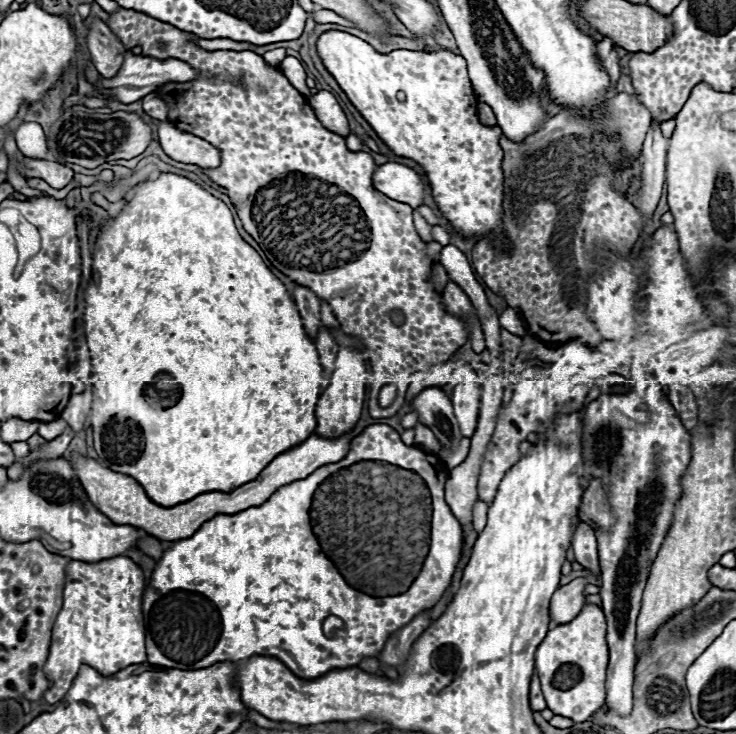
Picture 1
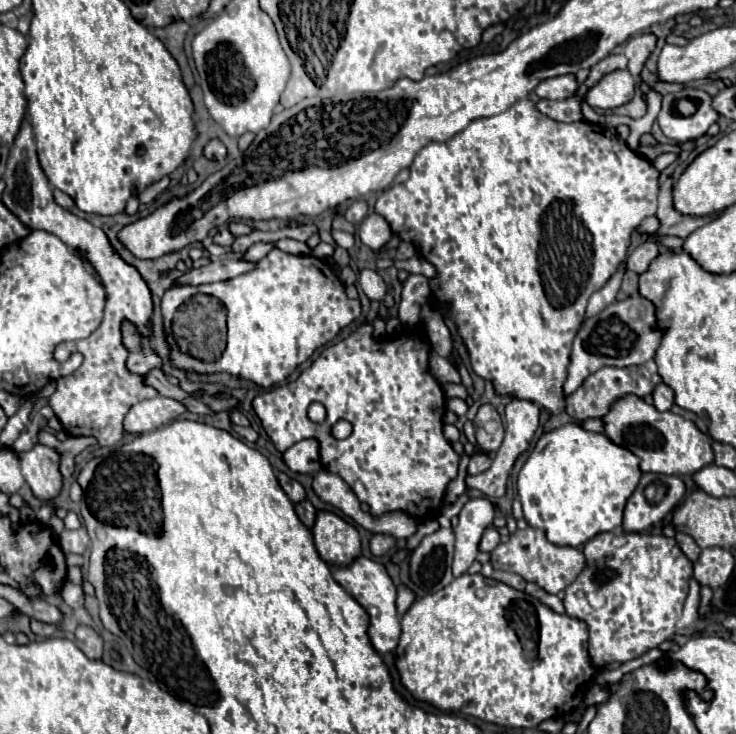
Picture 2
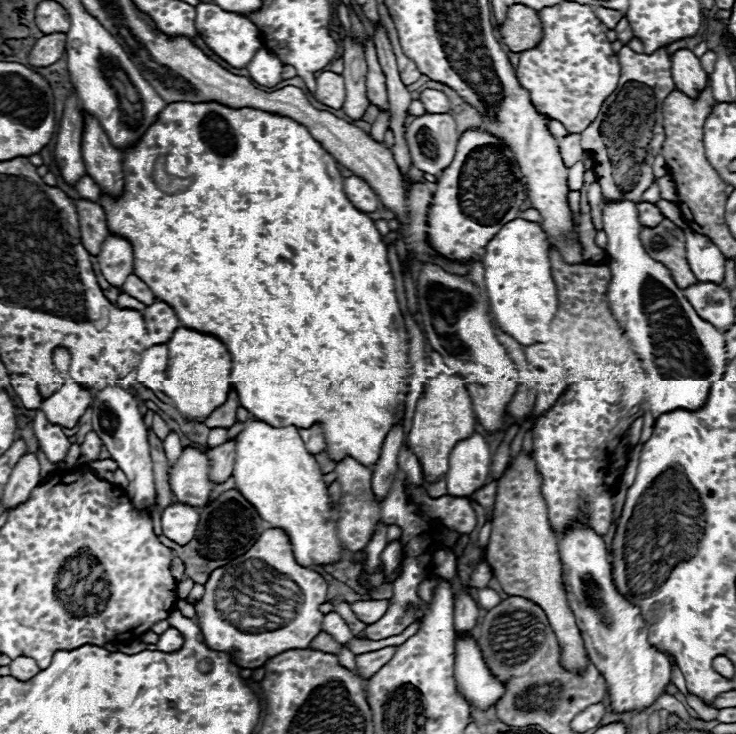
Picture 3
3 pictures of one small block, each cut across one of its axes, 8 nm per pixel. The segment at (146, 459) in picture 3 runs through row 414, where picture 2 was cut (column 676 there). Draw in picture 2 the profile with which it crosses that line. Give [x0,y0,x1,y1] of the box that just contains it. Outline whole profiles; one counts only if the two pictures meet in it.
[658,88,718,142]

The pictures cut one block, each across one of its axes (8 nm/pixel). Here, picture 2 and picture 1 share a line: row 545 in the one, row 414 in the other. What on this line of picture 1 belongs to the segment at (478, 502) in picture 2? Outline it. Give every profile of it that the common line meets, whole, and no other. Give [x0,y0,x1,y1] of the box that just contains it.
[452,364,480,438]

